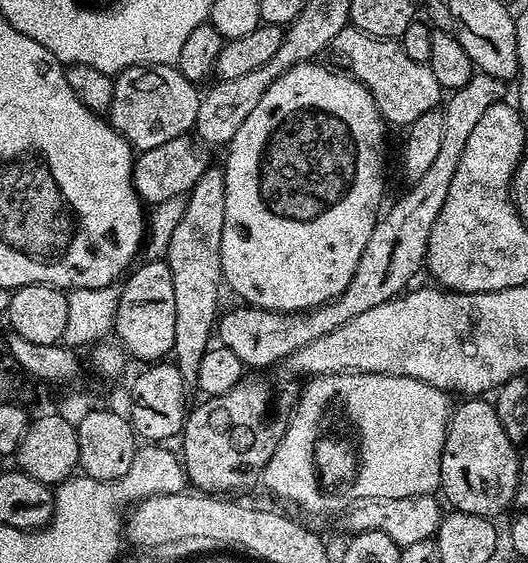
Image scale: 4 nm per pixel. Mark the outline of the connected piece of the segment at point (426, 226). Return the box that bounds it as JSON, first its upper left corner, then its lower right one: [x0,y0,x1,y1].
[219,71,505,371]

